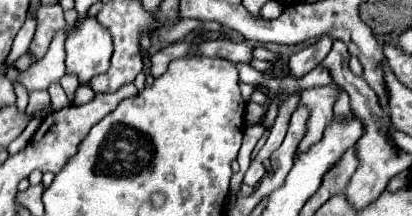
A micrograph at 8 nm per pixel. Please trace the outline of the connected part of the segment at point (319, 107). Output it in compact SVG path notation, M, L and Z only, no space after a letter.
M336 84L322 86L322 88L310 88L300 92L300 106L306 106L310 110L310 118L306 124L306 134L304 140L298 146L298 154L306 152L310 146L322 140L324 130L332 124L332 106L336 100Z

